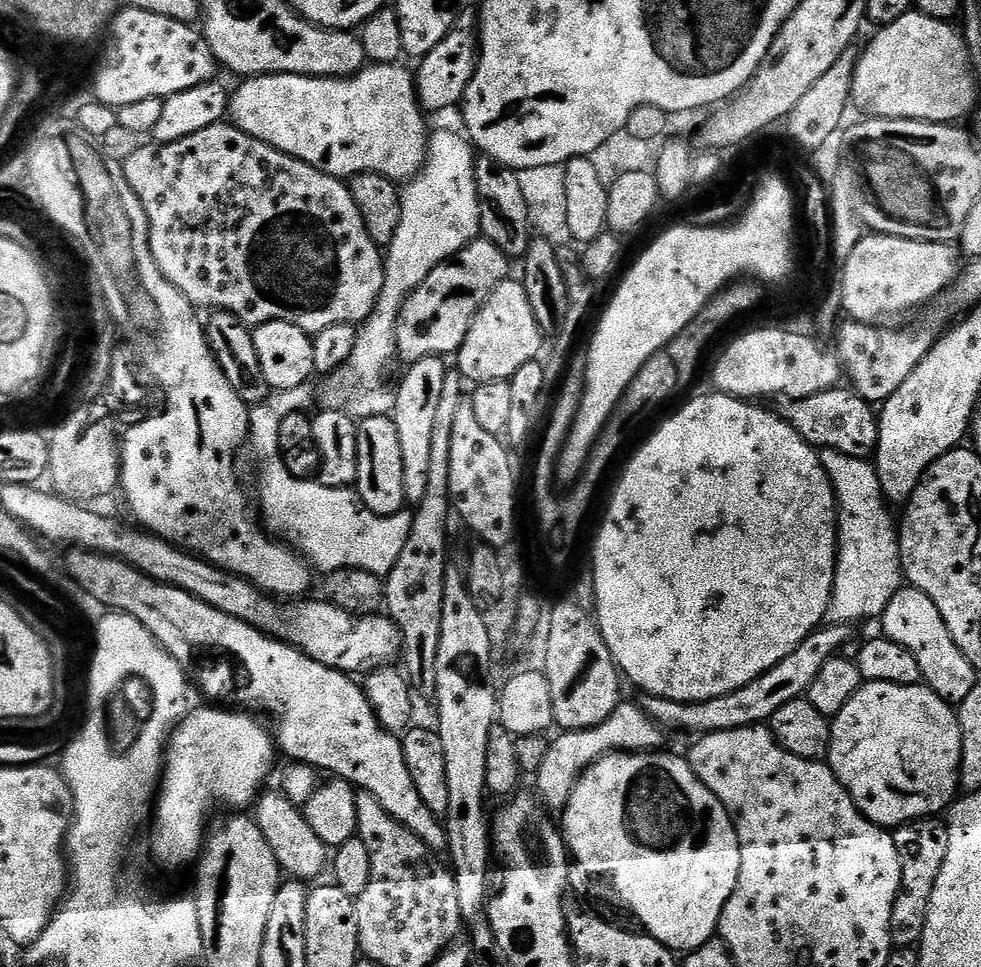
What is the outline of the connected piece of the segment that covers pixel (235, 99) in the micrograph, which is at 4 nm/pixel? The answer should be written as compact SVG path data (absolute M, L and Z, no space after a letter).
M403 63L394 64L373 64L360 69L359 72L347 78L321 78L319 76L295 76L289 72L279 74L269 74L267 76L254 76L243 81L244 84L237 92L231 93L228 101L227 119L235 124L237 128L241 128L246 134L250 134L254 138L258 138L262 142L266 142L270 146L274 146L279 152L285 152L287 156L298 158L302 162L306 162L310 166L317 168L319 172L325 172L337 178L351 178L360 176L364 172L373 172L379 176L393 182L407 182L420 171L424 165L424 155L428 152L428 138L430 128L424 125L426 119L425 113L420 107L419 100L416 99L416 82L411 71L407 72L403 68Z

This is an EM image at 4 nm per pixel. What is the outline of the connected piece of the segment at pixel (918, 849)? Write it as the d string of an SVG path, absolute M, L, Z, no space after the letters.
M940 818L913 820L911 824L902 824L895 829L892 837L902 862L902 882L894 898L894 910L890 914L890 934L897 949L908 950L919 945L924 933L930 894L934 894L934 882L938 882L942 862L946 862L948 825Z

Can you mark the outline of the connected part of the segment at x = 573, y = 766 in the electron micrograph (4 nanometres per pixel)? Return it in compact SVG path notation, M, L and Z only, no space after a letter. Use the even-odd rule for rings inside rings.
M621 702L614 710L614 714L606 718L606 722L590 730L561 731L559 735L556 741L553 739L549 743L546 758L542 758L542 766L534 773L537 788L535 791L544 807L549 810L555 810L555 808L562 810L567 806L570 794L581 774L605 754L609 752L655 752L665 747L665 733L660 725L653 722L636 702L632 704Z

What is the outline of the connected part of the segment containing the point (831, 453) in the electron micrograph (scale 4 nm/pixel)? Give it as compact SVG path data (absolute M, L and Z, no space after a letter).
M834 448L820 452L820 461L836 491L836 573L826 617L828 624L855 625L855 620L883 617L890 598L902 586L898 528L892 524L876 477L875 463L858 456L847 456Z

